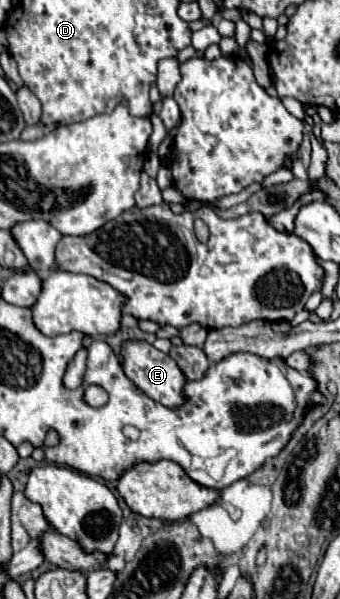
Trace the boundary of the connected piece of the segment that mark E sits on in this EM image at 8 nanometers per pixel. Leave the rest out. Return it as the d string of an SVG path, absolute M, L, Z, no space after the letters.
M126 342L122 346L122 356L124 356L124 374L152 400L160 402L166 408L180 408L182 404L186 404L186 396L184 396L184 384L186 384L186 376L184 372L178 368L176 360L170 354L164 354L160 350L156 350L152 344L148 342Z

